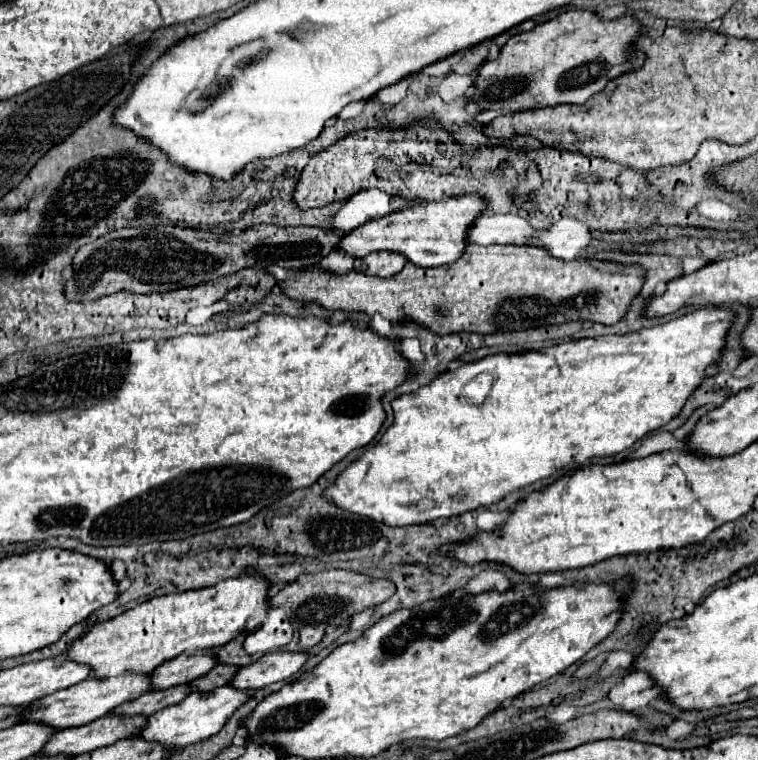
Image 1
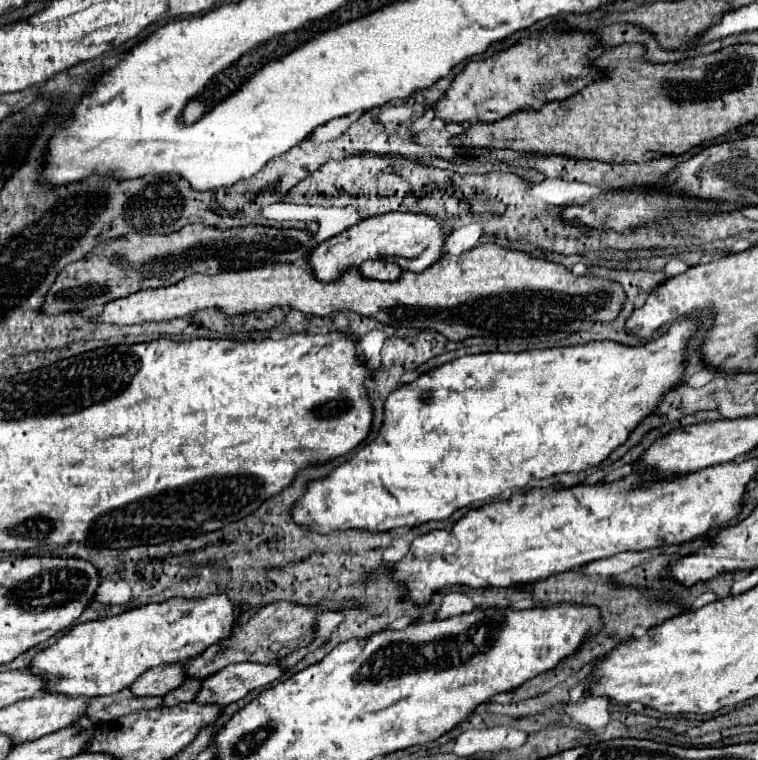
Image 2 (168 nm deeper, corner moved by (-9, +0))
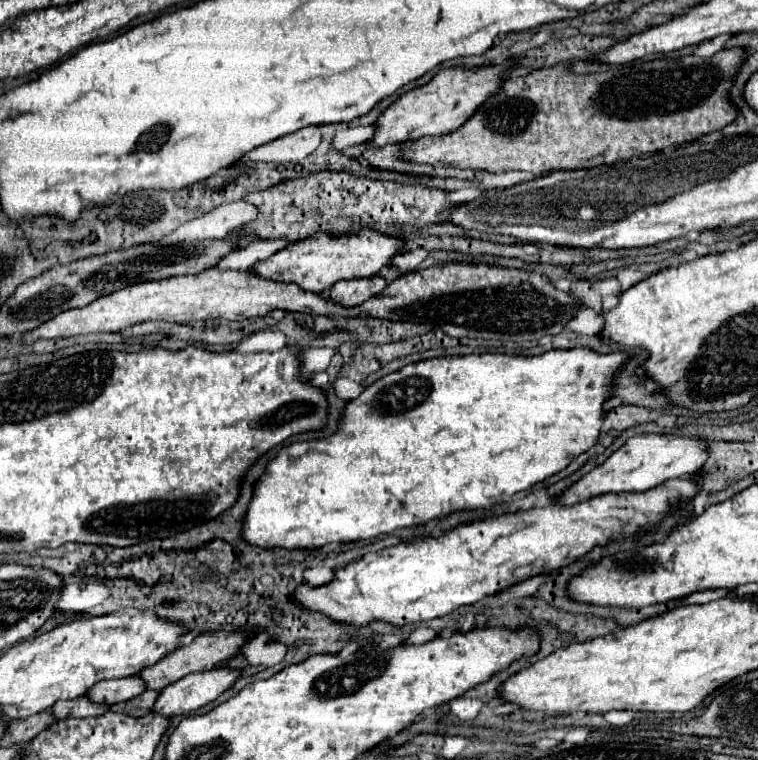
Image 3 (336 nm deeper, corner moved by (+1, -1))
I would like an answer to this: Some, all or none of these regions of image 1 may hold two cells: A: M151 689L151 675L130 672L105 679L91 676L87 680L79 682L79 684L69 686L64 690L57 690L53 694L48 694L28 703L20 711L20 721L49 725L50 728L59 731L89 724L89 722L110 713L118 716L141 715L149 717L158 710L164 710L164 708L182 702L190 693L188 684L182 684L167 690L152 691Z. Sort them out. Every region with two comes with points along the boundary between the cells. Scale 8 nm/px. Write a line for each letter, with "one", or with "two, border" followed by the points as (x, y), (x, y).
A: two, border (150, 690), (133, 700), (120, 703), (112, 712)

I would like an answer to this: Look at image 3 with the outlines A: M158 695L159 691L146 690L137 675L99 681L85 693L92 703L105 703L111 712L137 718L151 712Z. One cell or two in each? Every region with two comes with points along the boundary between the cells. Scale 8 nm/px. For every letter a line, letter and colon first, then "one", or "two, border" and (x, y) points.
A: two, border (145, 690), (136, 693), (126, 700), (108, 705)

